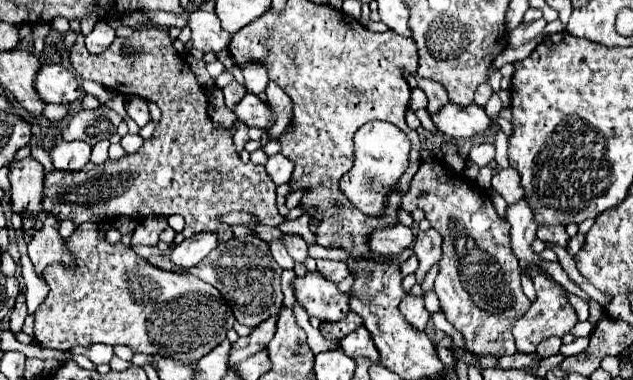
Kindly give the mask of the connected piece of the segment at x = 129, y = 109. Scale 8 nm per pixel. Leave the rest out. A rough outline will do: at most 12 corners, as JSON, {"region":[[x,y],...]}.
{"region":[[140,97],[126,101],[128,117],[144,127],[150,121],[148,103]]}

